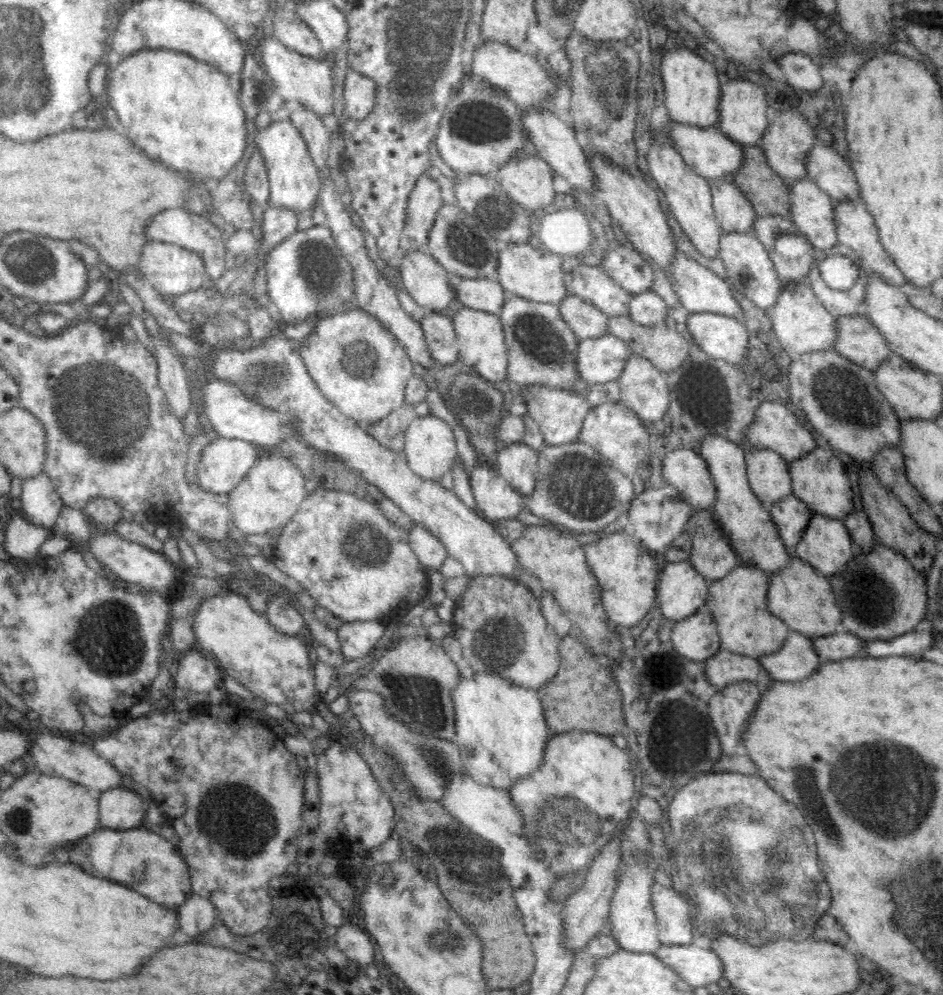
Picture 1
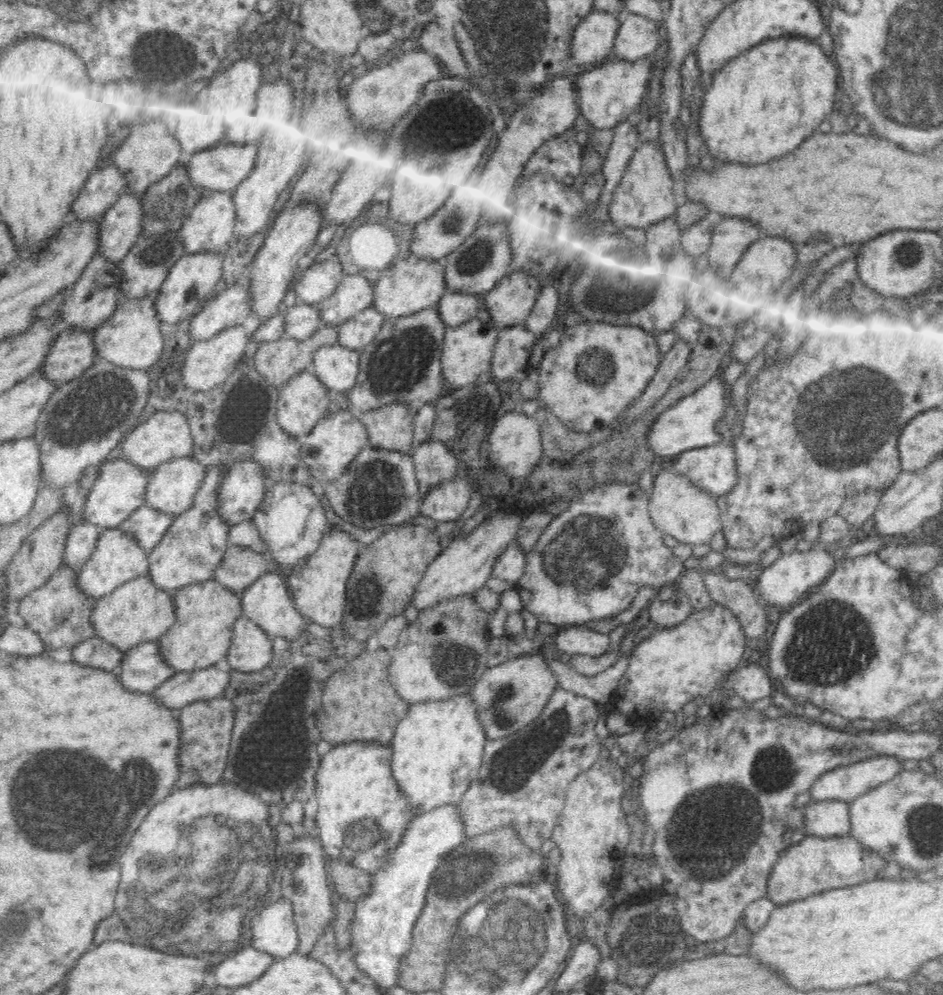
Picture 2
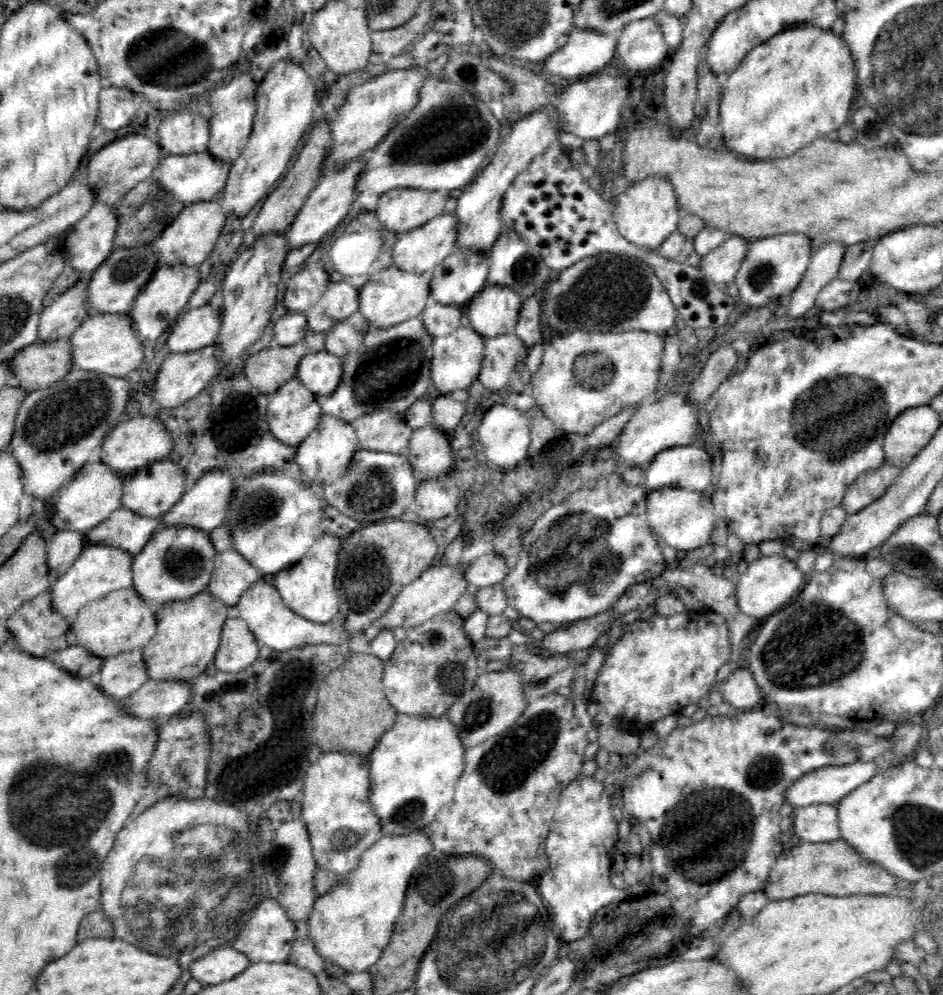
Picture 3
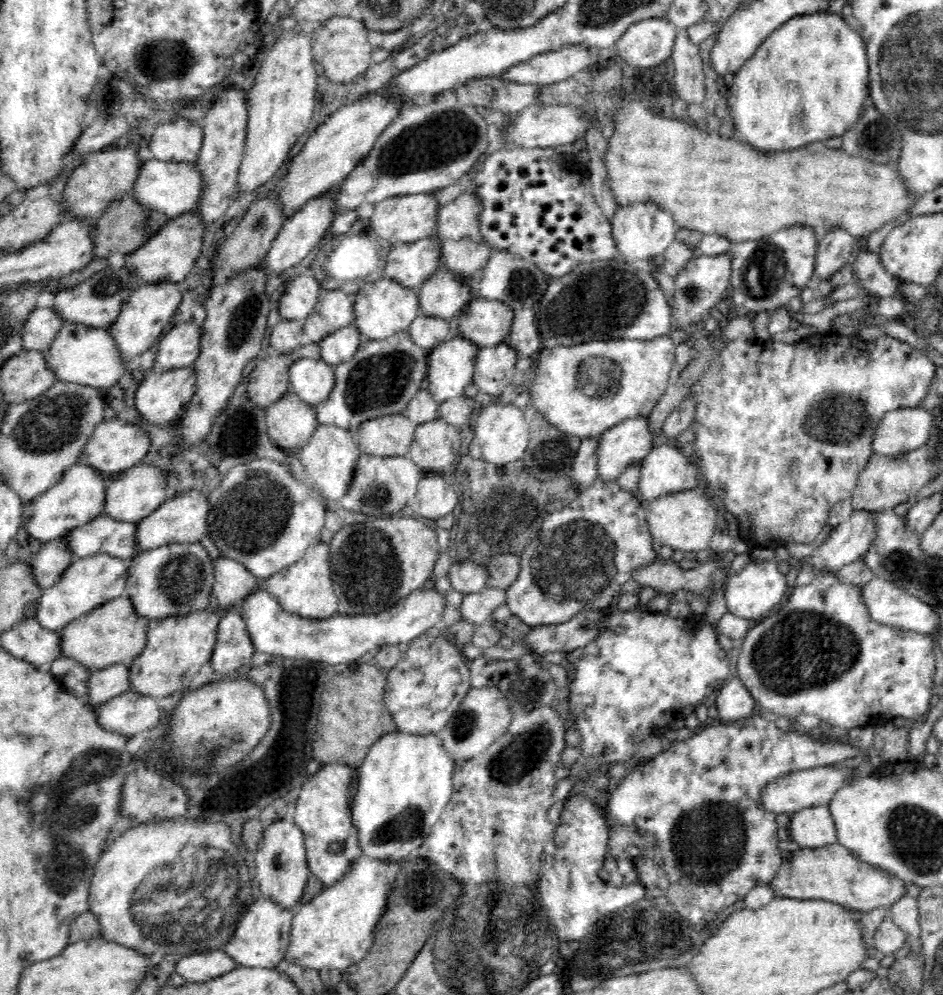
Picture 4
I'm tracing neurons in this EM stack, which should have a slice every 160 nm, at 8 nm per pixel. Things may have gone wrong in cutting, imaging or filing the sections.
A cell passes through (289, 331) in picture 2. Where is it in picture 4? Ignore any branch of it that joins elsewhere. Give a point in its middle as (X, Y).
(287, 336)

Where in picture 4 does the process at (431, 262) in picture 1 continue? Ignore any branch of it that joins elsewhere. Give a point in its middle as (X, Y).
(487, 323)

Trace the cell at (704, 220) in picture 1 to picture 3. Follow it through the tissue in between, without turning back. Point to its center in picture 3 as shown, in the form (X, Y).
(286, 96)

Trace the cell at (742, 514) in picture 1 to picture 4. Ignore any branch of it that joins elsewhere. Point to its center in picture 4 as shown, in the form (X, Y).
(174, 581)

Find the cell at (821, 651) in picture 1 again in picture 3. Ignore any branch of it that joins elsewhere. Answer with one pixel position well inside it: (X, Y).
(76, 659)

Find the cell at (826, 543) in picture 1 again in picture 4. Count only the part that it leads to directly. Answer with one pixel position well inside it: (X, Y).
(88, 583)

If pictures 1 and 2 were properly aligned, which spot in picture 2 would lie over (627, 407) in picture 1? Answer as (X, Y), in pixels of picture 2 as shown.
(323, 409)

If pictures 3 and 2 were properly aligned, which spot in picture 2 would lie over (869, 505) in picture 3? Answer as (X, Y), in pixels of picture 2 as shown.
(877, 507)

